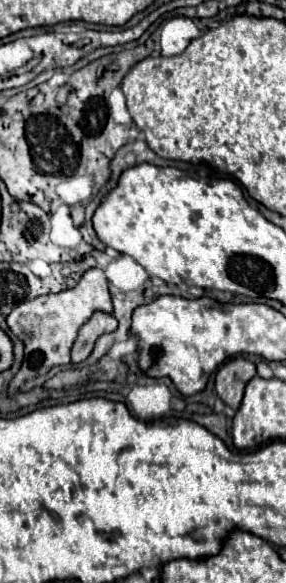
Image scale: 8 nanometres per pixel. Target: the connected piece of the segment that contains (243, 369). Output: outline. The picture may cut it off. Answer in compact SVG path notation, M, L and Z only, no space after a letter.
M235 357L229 359L215 377L215 391L217 395L233 409L237 409L241 405L243 399L243 391L245 385L257 375L255 371L255 363L243 359L243 357Z

